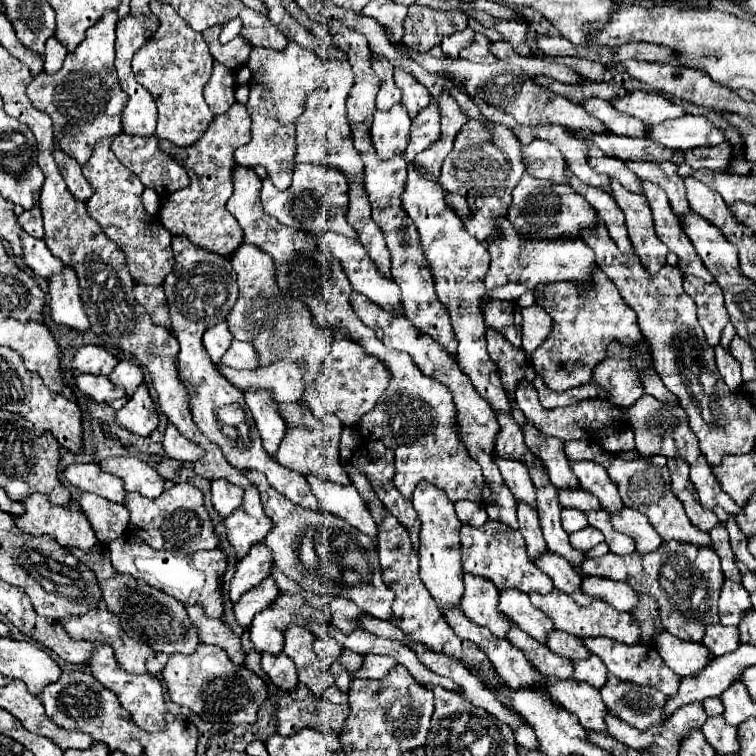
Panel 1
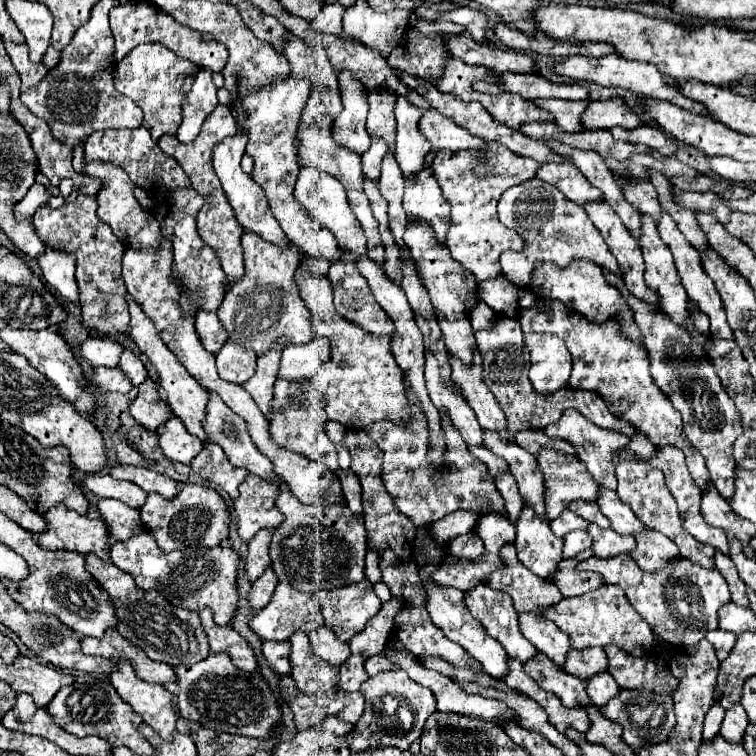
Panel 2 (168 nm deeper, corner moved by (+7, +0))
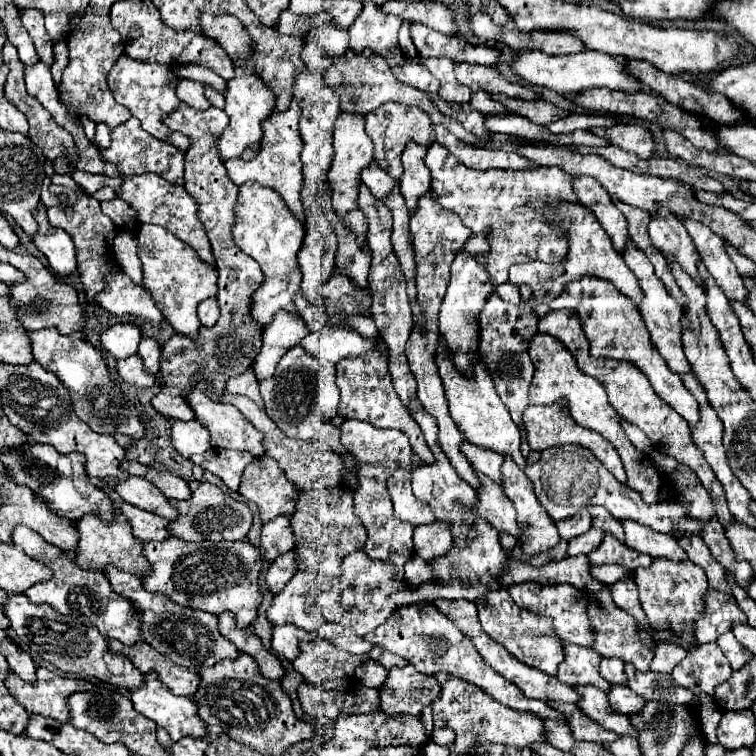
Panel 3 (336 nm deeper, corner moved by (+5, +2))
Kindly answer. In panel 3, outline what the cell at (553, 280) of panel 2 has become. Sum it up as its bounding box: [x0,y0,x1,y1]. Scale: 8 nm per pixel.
[551,276,699,424]

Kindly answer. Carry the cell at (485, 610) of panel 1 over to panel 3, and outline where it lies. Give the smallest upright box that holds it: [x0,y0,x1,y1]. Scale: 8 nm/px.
[479,588,565,676]

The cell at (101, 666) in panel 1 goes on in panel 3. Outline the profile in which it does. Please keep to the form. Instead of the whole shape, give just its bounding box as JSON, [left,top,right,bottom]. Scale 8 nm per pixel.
[129,670,205,742]

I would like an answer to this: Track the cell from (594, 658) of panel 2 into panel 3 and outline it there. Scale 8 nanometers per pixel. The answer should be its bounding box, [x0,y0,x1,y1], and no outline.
[599,658,625,684]

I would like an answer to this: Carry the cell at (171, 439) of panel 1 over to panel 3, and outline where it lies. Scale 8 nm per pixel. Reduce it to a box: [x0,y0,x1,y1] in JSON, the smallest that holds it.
[171,420,209,458]

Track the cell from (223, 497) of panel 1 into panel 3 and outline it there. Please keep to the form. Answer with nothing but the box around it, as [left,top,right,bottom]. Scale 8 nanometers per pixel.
[191,448,253,490]

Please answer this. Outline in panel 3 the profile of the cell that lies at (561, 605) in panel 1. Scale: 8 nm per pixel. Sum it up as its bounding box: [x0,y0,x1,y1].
[587,584,653,672]

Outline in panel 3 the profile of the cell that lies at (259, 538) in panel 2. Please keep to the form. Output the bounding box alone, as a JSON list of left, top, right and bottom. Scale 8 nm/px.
[261,516,293,562]

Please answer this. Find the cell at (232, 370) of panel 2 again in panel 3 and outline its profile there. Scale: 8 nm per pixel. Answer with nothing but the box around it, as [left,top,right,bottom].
[225,366,263,408]

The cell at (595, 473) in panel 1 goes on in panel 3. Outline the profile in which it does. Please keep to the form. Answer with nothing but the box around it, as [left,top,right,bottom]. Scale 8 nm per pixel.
[621,520,687,560]

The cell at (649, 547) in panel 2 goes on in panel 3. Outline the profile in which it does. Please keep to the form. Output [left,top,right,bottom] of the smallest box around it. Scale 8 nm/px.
[633,558,709,650]

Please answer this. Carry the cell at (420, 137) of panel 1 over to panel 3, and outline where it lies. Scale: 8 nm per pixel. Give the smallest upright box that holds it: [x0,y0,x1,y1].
[433,124,537,170]

